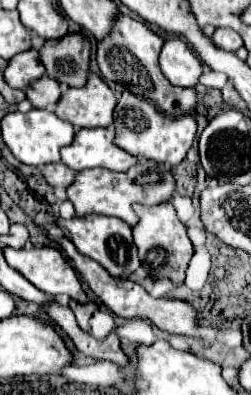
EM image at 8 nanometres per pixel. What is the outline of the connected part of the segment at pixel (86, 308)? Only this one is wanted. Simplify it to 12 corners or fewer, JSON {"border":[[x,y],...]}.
{"border":[[69,301],[79,327],[89,331],[89,319],[97,305],[93,301]]}

